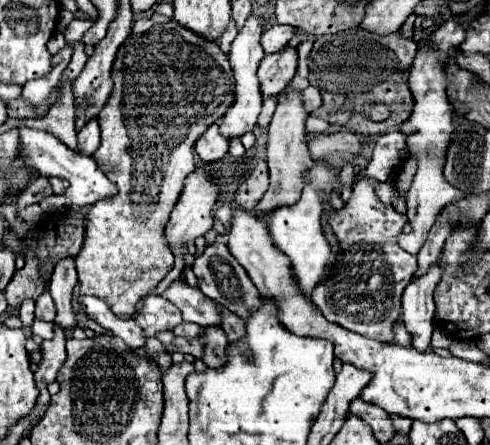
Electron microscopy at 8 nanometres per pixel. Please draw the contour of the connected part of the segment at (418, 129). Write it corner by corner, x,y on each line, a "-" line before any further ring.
452,17
450,21
442,23
428,39
428,43
424,47
418,47
416,51
416,59
412,63
412,71
410,71
410,91
414,97
414,111
410,115
410,119
398,127
400,133
406,135
406,145
410,149
412,155
416,155
418,159
418,169
416,175
412,179
412,187
408,189
408,221
412,231
406,235
400,235
400,247
406,249
412,255
418,255
420,247
424,245
424,239
428,235
428,231
432,229
432,223
436,221
436,215
454,201
464,199
464,193
460,193
460,189
448,185
446,177
444,177
444,163
446,163
446,147
450,143
450,135
454,131
454,119
452,117
452,105
446,97
446,83
444,83
444,55
448,55
448,47
458,47
464,41
464,29
462,25

